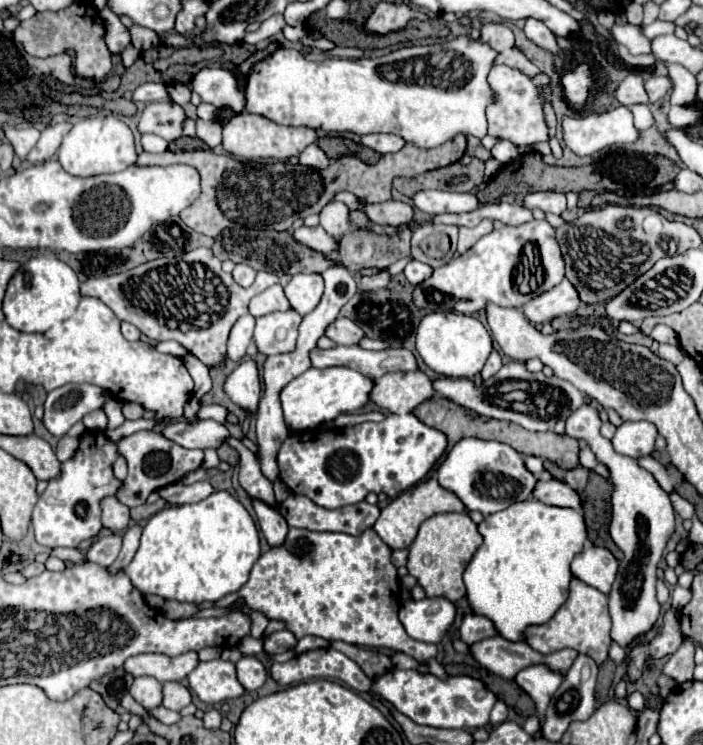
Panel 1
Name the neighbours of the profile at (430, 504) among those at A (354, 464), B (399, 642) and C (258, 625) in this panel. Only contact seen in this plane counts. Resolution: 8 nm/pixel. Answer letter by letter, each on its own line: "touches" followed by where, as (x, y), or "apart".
A: touches (411, 487)
B: touches (381, 539)
C: apart

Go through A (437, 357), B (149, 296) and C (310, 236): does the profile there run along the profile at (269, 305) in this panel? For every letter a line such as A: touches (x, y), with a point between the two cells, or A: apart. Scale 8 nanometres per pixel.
A: apart
B: touches (260, 292)
C: apart

